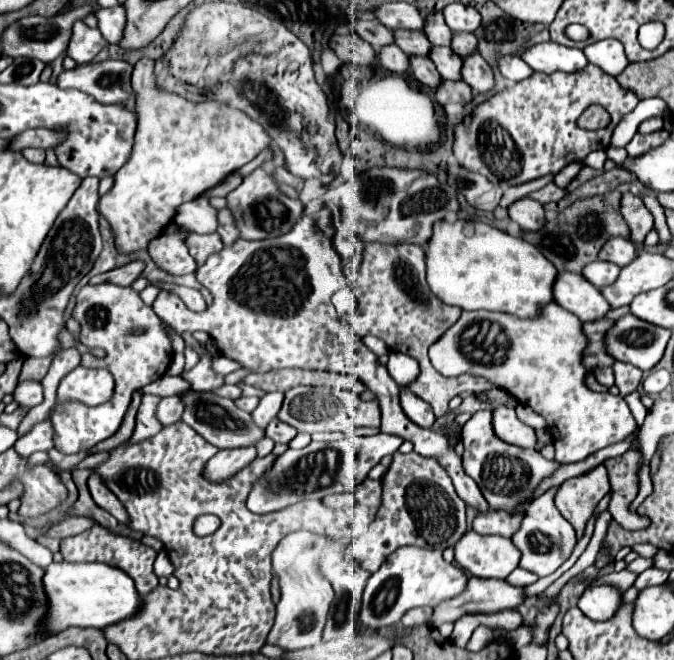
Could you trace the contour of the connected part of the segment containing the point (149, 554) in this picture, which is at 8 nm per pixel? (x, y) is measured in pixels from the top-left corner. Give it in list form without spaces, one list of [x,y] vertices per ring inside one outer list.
[[[99,524],[83,534],[61,540],[61,554],[65,556],[67,562],[103,562],[103,564],[115,566],[115,568],[127,572],[139,586],[149,586],[149,592],[159,586],[159,580],[153,572],[153,562],[157,558],[157,552],[149,546],[143,546],[139,540],[131,540],[127,536],[113,534]]]

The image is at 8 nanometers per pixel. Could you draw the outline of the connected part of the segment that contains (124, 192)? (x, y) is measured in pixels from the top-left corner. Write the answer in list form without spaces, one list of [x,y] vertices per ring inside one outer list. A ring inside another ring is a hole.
[[[143,56],[133,68],[133,90],[137,92],[137,132],[133,152],[127,164],[115,174],[113,188],[99,200],[99,212],[109,220],[115,234],[115,244],[121,252],[147,248],[149,240],[159,236],[161,230],[171,222],[175,206],[197,198],[203,194],[203,190],[209,190],[227,174],[251,162],[271,144],[271,138],[267,138],[265,130],[255,120],[239,114],[239,110],[227,110],[227,106],[219,102],[193,104],[175,94],[159,92],[155,86],[153,64],[153,58]]]

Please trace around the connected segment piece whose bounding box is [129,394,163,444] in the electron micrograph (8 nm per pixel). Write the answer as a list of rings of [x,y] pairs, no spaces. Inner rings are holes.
[[[143,394],[143,402],[139,406],[139,414],[137,414],[137,428],[129,440],[129,444],[137,444],[143,442],[151,436],[155,436],[163,426],[161,422],[155,418],[155,408],[159,404],[159,396],[151,396],[151,394]]]

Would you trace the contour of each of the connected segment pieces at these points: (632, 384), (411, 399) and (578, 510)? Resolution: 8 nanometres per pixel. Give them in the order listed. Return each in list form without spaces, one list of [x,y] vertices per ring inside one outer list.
[[[615,361],[613,372],[615,372],[615,386],[619,388],[623,398],[627,394],[631,394],[633,390],[637,390],[637,386],[641,384],[641,378],[643,378],[643,372],[639,368],[621,361]]]
[[[401,386],[399,400],[401,400],[401,408],[409,416],[409,420],[413,420],[415,424],[419,424],[423,428],[431,428],[431,424],[435,422],[431,406],[427,406],[427,402],[421,400],[417,394],[411,394],[409,386]]]
[[[605,466],[567,480],[567,488],[555,494],[555,506],[573,524],[577,538],[583,538],[585,526],[593,516],[599,500],[611,490]]]

